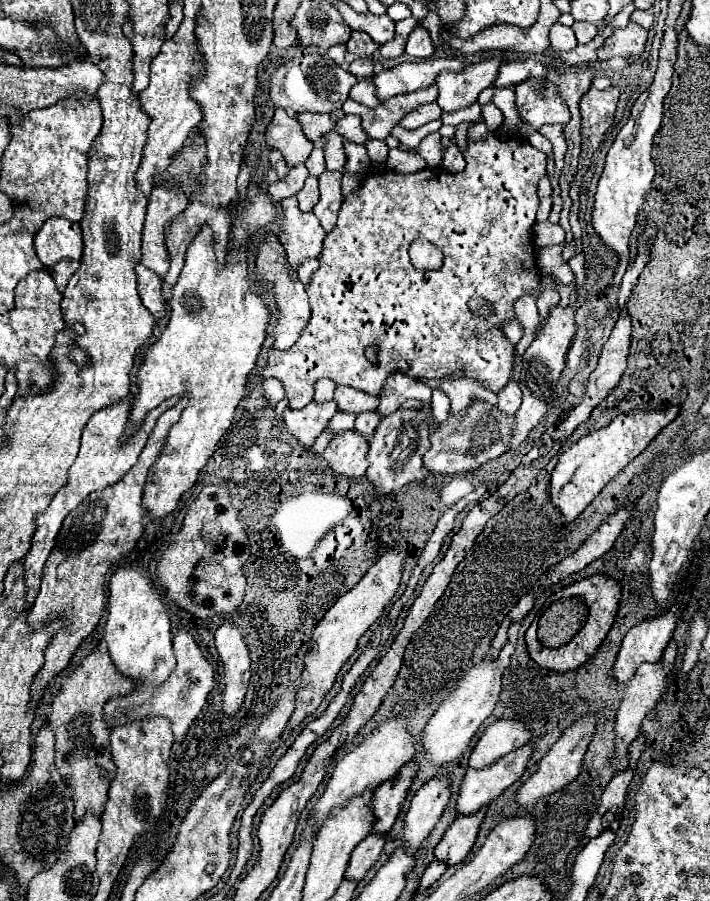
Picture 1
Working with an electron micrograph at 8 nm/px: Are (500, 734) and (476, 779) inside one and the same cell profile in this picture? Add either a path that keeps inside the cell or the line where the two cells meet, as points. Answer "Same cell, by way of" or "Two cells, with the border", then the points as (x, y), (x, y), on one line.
Two cells, with the border (470, 767), (479, 769), (490, 766), (493, 762), (509, 754), (509, 752), (514, 752), (517, 748), (521, 748), (521, 746), (531, 741)

